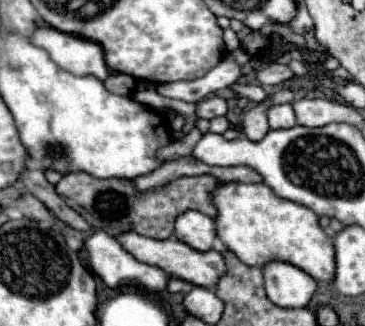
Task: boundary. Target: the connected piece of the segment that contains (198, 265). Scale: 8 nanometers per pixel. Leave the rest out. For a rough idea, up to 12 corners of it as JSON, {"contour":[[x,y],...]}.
{"contour":[[115,236],[135,260],[209,288],[225,274],[223,256],[177,238]]}

